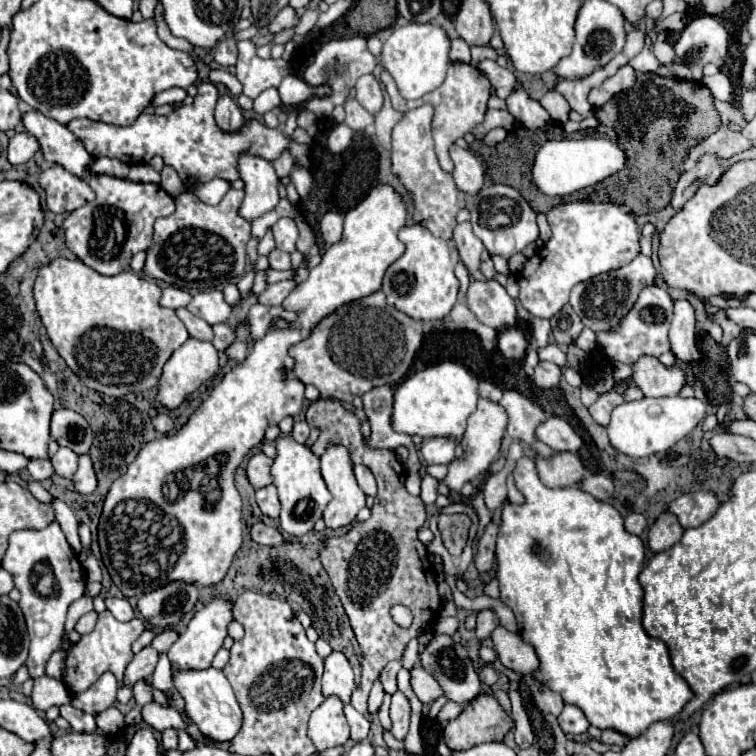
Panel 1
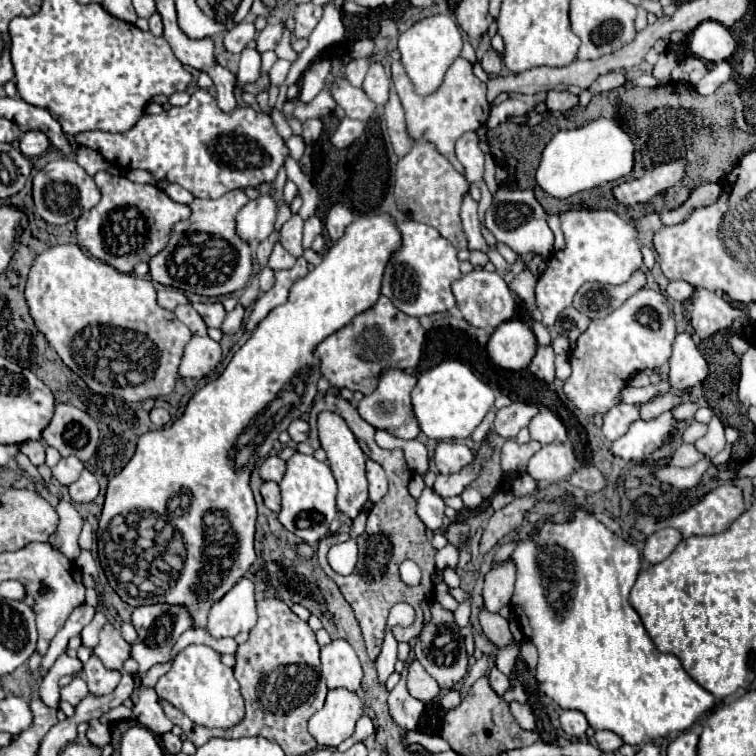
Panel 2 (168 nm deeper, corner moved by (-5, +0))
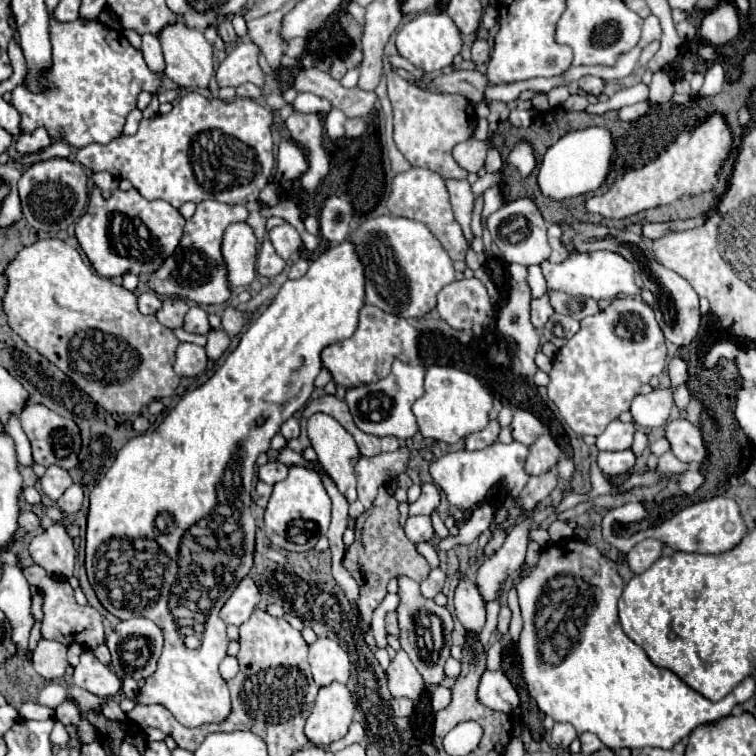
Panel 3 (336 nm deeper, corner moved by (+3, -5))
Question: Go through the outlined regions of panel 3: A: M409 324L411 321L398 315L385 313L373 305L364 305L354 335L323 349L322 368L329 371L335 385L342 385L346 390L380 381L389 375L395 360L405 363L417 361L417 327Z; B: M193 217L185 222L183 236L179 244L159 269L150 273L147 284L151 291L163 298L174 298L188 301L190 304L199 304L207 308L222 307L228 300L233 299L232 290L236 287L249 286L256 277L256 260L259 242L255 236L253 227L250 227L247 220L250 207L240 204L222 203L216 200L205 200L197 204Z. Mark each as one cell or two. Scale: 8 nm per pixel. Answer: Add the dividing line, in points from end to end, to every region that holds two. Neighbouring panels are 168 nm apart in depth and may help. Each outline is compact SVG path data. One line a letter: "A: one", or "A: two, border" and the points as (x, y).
A: one
B: two, border (244, 221), (229, 224), (221, 237), (226, 278), (232, 289)

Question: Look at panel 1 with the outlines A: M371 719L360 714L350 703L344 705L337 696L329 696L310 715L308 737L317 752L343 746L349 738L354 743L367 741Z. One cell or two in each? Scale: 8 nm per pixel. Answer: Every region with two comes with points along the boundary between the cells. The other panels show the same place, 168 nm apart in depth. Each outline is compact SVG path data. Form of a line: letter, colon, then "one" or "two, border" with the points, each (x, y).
A: two, border (345, 705), (342, 711), (350, 729), (351, 737)

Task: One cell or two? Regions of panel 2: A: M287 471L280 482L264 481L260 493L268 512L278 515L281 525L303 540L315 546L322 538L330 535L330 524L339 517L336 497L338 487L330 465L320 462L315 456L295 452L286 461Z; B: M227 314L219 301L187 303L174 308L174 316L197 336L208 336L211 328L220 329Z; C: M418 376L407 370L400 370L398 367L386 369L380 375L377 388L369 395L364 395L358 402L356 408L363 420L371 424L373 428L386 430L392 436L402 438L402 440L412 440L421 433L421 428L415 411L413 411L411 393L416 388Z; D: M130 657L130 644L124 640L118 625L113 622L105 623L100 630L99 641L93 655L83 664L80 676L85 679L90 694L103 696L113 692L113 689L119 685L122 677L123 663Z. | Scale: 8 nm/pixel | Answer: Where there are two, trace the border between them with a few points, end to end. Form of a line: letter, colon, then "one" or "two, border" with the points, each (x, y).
A: two, border (278, 483), (280, 509), (277, 513)
B: two, border (192, 304), (193, 309), (204, 322), (207, 329)
C: one
D: two, border (93, 652), (107, 667), (121, 671)

